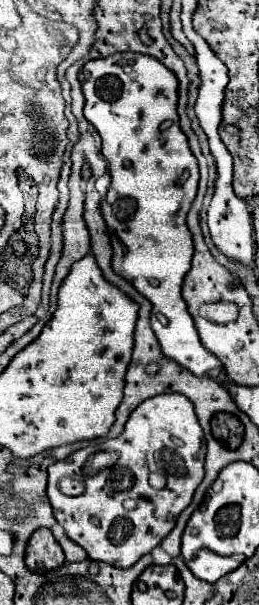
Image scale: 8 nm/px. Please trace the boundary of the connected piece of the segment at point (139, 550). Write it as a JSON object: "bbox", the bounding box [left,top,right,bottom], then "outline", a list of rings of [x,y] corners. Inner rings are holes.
{"bbox":[47,393,203,569],"outline":[[[163,393],[143,401],[131,413],[123,433],[115,439],[95,445],[95,449],[115,451],[119,455],[117,463],[93,477],[83,477],[83,495],[63,495],[59,491],[59,479],[67,475],[83,475],[85,459],[91,455],[91,445],[79,449],[65,461],[49,465],[47,495],[57,523],[65,529],[69,539],[73,539],[87,551],[89,559],[127,569],[163,541],[163,537],[175,527],[175,519],[191,503],[195,489],[203,481],[203,429],[197,421],[193,403],[185,395]],[[151,471],[163,473],[167,477],[167,487],[163,491],[155,491],[147,483]]]}

